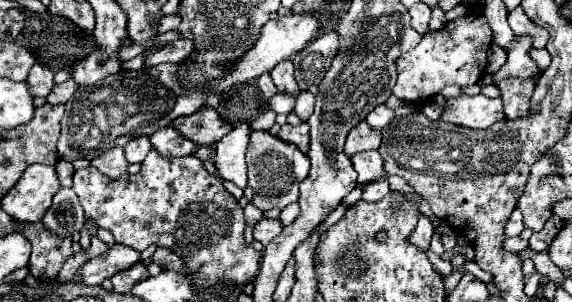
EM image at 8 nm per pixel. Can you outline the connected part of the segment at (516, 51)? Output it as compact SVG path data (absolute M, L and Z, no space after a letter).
M515 35L511 45L505 47L507 61L503 67L493 75L493 81L501 81L507 77L519 77L519 79L535 79L541 75L541 69L535 65L535 61L529 57L529 51L533 47L531 35Z

